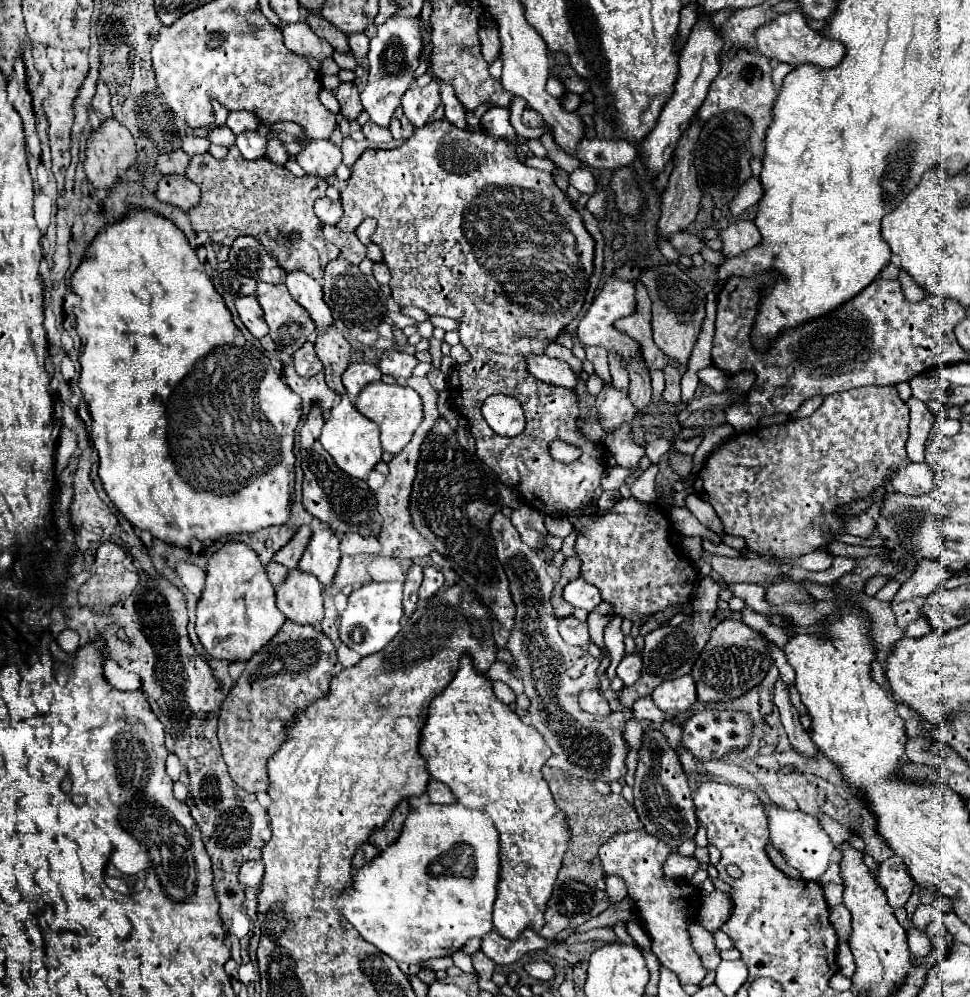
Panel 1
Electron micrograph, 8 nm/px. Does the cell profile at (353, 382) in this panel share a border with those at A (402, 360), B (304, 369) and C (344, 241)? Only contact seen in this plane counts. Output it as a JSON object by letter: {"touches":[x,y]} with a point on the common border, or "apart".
{"A":{"touches":[379,368]},"B":"apart","C":"apart"}

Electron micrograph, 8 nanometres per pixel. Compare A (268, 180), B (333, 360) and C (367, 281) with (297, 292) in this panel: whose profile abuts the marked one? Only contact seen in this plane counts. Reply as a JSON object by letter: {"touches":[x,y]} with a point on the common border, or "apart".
{"A":{"touches":[307,274]},"B":{"touches":[327,329]},"C":{"touches":[325,302]}}

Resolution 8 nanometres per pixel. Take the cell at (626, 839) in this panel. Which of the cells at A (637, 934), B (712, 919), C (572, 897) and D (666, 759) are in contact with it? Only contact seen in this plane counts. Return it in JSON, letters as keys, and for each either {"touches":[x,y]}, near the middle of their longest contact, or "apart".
{"A":{"touches":[643,928]},"B":{"touches":[697,907]},"C":{"touches":[607,841]},"D":{"touches":[660,839]}}

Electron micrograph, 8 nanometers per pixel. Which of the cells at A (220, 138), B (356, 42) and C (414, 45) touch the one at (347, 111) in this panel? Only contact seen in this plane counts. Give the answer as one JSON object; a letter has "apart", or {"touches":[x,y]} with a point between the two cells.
{"A":"apart","B":"apart","C":{"touches":[360,98]}}

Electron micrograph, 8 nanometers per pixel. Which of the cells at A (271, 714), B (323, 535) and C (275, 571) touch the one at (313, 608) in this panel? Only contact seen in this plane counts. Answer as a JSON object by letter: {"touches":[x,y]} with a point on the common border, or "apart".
{"A":{"touches":[302,624]},"B":{"touches":[311,574]},"C":{"touches":[284,580]}}

